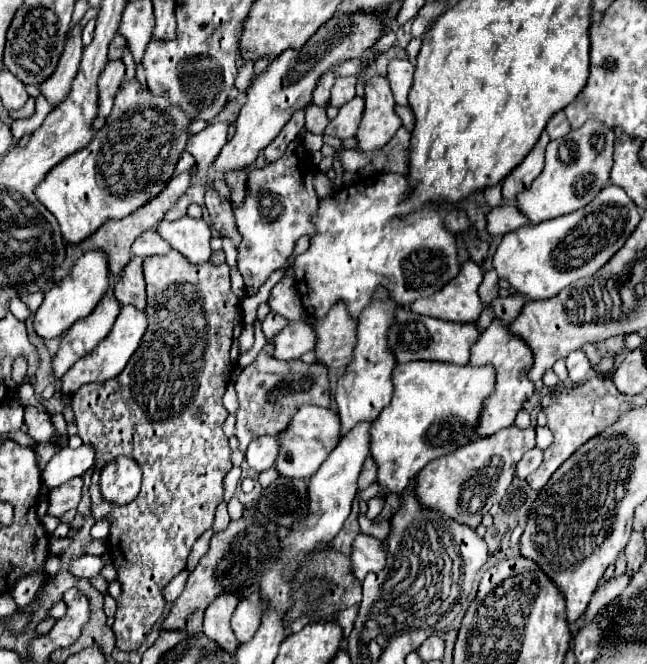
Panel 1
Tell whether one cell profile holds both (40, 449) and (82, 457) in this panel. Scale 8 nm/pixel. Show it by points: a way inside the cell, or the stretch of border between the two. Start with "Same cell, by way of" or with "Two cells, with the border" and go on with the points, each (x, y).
Two cells, with the border (42, 475), (49, 460), (55, 454), (65, 449)

